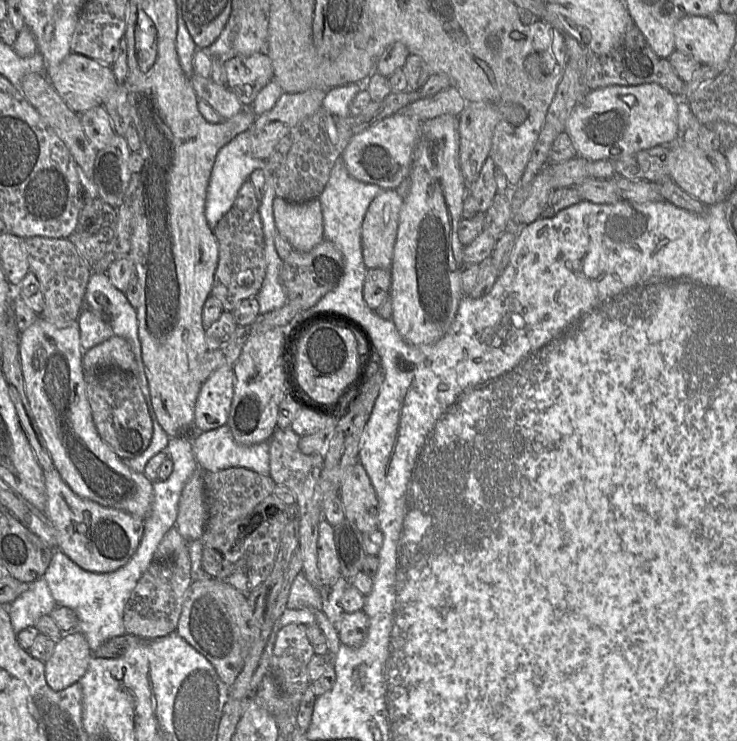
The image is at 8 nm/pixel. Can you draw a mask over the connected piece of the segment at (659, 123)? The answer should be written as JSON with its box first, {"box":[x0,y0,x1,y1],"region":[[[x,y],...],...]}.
{"box":[565,83,680,161],"region":[[[656,83],[610,85],[590,90],[573,108],[565,125],[577,156],[589,161],[614,161],[641,150],[671,145],[680,139],[678,98]]]}

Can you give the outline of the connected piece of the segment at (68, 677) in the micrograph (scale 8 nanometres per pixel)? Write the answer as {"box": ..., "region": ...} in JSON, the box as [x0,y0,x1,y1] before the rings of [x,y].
{"box":[45,631,93,691],"region":[[[67,631],[45,662],[45,679],[54,691],[78,682],[86,673],[93,657],[85,636],[79,631]]]}

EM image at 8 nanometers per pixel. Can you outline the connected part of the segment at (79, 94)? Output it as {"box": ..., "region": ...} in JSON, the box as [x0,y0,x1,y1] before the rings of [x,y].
{"box":[47,53,119,114],"region":[[[70,53],[59,65],[49,68],[47,77],[68,107],[78,114],[96,106],[104,106],[109,95],[119,85],[111,66],[77,53]]]}

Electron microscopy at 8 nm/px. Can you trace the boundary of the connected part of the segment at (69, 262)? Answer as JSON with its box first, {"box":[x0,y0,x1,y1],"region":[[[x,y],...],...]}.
{"box":[25,237,92,327],"region":[[[30,237],[25,239],[29,271],[37,277],[44,295],[45,306],[39,315],[58,327],[66,327],[78,320],[86,287],[92,275],[88,262],[68,239]]]}

